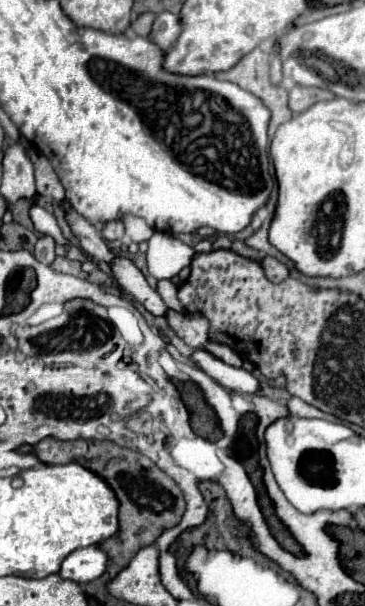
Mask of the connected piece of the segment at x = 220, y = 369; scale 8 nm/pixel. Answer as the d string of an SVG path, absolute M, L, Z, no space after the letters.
M202 347L194 349L190 357L208 377L212 377L220 387L228 391L238 391L238 393L248 393L248 395L254 395L256 391L260 391L260 379L256 375L252 375L250 371L242 367L232 367L216 359Z

